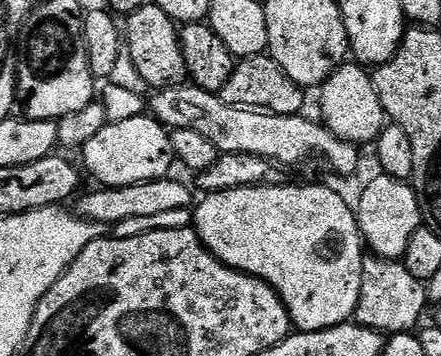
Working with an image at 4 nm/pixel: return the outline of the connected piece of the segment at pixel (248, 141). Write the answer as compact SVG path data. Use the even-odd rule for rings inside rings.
M191 83L183 85L171 85L165 89L157 89L150 97L150 113L165 129L185 129L186 131L198 131L198 135L206 135L210 143L220 153L245 153L246 155L262 155L265 161L275 163L277 166L300 165L311 157L321 157L330 168L342 176L348 177L360 165L361 150L348 141L338 139L319 120L311 121L308 115L295 113L294 115L274 115L273 113L262 113L259 109L239 109L222 103L219 95L210 91L202 91Z

